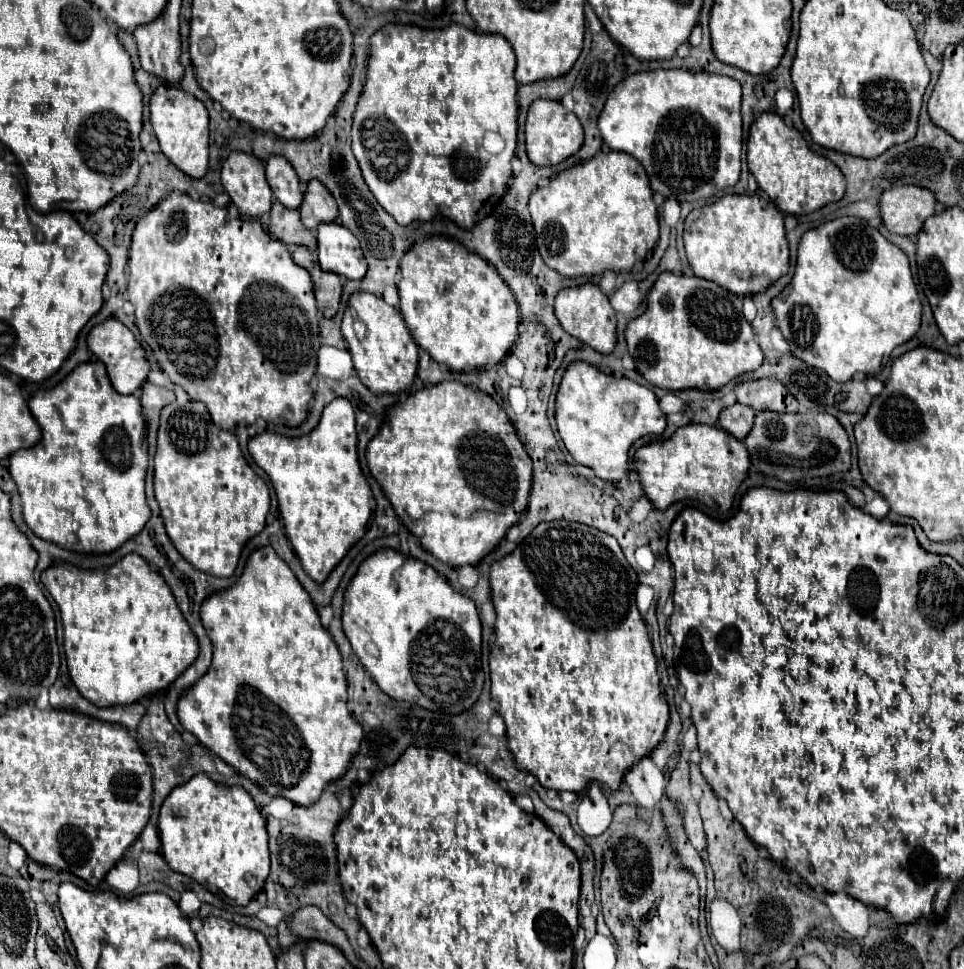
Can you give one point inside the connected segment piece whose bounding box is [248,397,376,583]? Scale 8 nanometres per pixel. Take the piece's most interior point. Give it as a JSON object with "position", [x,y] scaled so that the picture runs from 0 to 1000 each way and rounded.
{"position":[337,519]}

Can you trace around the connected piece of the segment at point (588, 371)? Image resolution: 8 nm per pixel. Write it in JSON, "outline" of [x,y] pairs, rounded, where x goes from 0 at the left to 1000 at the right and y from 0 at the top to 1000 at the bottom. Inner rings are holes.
{"outline":[[[593,373],[583,387],[581,401],[577,408],[577,437],[579,437],[579,447],[581,447],[587,463],[595,472],[595,476],[612,482],[618,488],[618,492],[639,498],[651,490],[654,459],[668,449],[689,447],[691,428],[683,420],[683,412],[672,399],[666,399],[649,389],[629,387],[608,373]]]}

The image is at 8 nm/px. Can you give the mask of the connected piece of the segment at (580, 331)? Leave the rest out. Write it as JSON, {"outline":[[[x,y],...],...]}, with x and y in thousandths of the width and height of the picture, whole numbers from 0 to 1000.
{"outline":[[[606,292],[579,300],[579,307],[575,309],[575,323],[587,344],[595,346],[600,352],[612,356],[620,364],[635,364],[639,356],[639,323],[631,307],[616,292]]]}

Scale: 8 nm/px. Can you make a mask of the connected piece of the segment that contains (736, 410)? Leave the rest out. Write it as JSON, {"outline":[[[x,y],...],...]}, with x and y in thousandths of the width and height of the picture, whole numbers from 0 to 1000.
{"outline":[[[761,416],[759,420],[749,422],[745,430],[745,439],[770,455],[780,443],[780,422],[770,416]]]}

